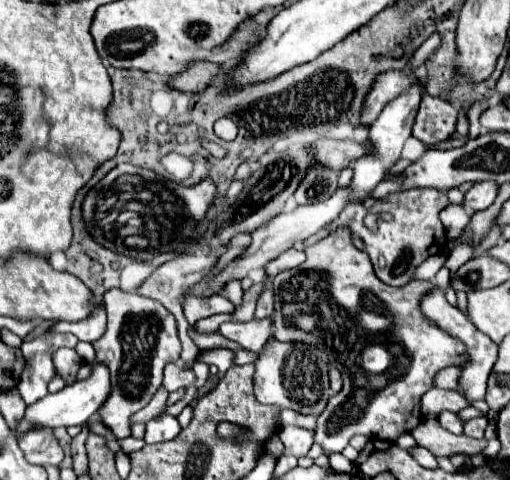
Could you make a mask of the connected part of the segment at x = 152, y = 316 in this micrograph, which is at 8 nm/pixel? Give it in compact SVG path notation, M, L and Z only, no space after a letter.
M119 288L107 290L107 294L103 296L103 302L107 302L107 330L99 340L91 342L91 346L95 348L97 362L109 368L113 388L109 392L109 398L105 400L105 406L101 406L99 416L101 416L101 422L115 434L115 438L123 440L131 436L131 416L141 408L145 408L153 398L153 394L157 392L157 388L161 386L165 364L179 360L181 342L177 338L177 322L161 302L143 298L141 294L127 294L127 292L121 292Z

